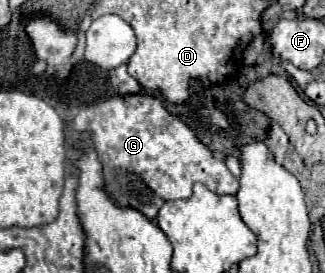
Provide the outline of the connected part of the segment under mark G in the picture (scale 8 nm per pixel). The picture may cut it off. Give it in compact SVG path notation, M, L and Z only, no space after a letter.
M149 94L113 96L97 106L85 106L75 114L71 128L91 134L89 142L103 164L103 190L115 206L135 208L149 220L155 220L167 200L189 198L195 182L205 184L219 196L239 190L239 180L227 170L225 162L217 162L211 150L199 142L197 132L187 126L187 116L171 116Z

